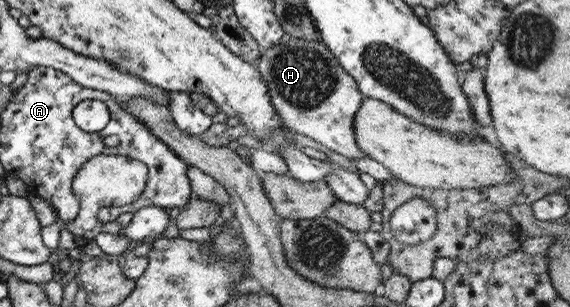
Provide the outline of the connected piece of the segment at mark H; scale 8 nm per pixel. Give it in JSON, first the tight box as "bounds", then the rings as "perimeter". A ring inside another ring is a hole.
{"bounds":[255,38,366,158],"perimeter":[[[296,38],[290,39],[286,44],[276,43],[270,48],[260,49],[261,56],[255,66],[257,72],[266,82],[266,89],[270,95],[270,103],[276,109],[276,115],[290,131],[311,138],[314,142],[326,146],[328,150],[342,154],[344,158],[366,158],[366,153],[356,145],[354,139],[354,114],[362,102],[357,84],[334,59],[324,43],[310,43]]]}

